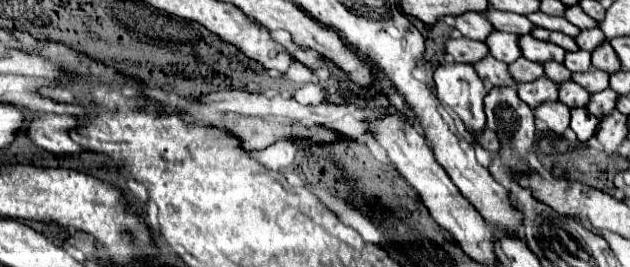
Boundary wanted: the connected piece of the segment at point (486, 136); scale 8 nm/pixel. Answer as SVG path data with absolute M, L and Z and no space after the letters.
M484 128L478 136L474 136L474 144L478 144L478 146L482 146L484 150L488 150L488 152L500 152L500 140L498 140L498 136L496 136L496 132L490 132L488 128Z

